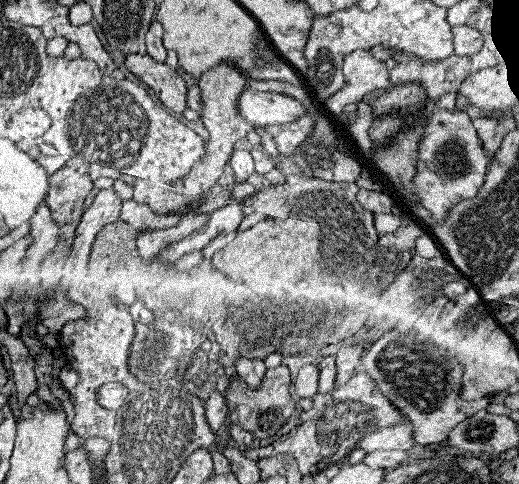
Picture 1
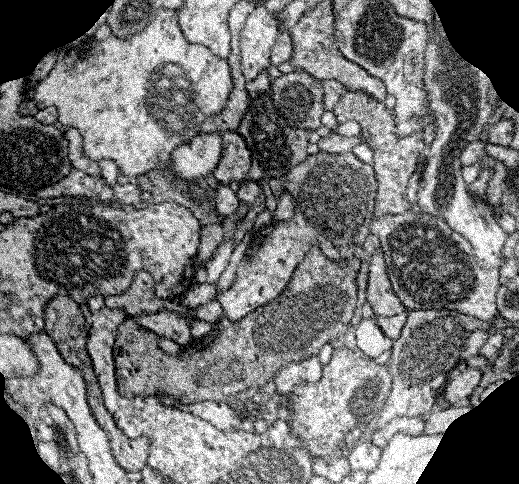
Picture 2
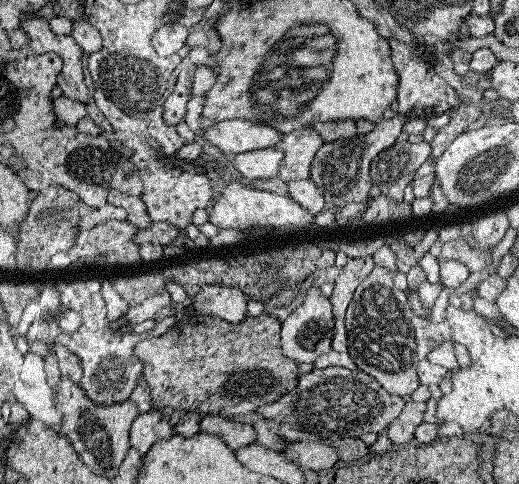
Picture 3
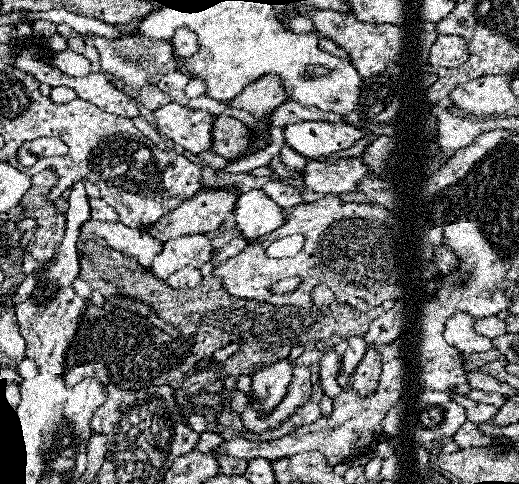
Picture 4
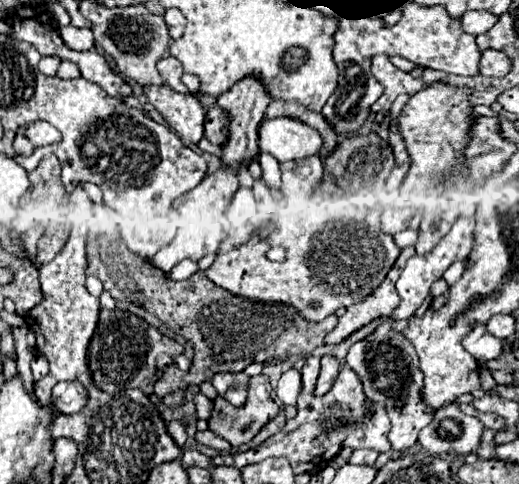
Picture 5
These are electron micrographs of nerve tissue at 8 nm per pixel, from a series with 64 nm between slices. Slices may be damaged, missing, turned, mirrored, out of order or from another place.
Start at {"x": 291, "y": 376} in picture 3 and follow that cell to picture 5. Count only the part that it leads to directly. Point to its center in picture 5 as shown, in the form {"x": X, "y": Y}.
{"x": 238, "y": 425}

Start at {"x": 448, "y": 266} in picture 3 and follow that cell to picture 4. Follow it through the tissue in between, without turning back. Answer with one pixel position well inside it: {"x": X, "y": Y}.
{"x": 490, "y": 327}

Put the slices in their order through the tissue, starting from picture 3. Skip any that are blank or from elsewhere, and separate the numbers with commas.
3, 2, 1, 5, 4

